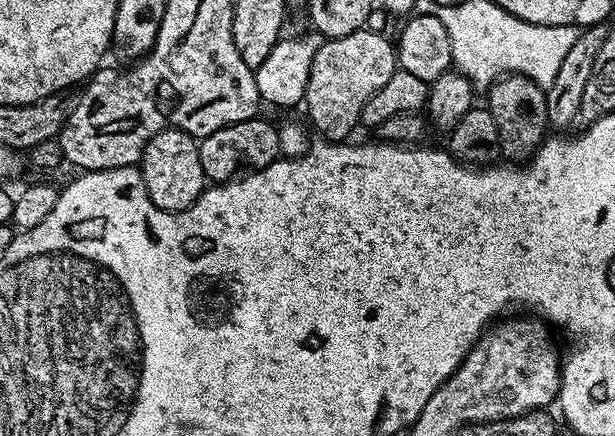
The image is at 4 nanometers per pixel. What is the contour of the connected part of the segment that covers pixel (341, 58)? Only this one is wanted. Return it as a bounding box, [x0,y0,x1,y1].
[304,27,395,142]

